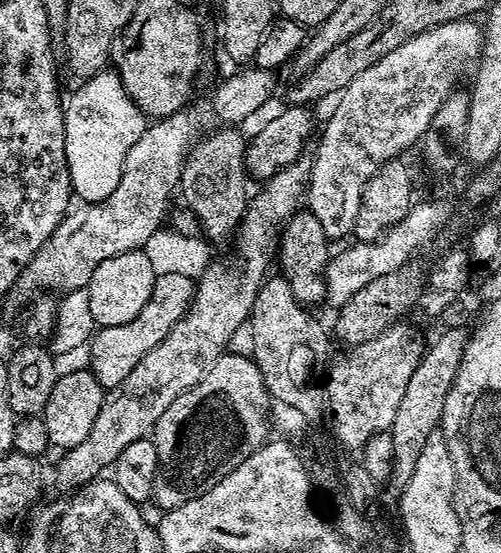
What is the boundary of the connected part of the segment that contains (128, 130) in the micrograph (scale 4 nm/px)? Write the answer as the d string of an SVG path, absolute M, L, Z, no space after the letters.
M106 69L97 75L88 76L82 87L73 91L70 99L66 98L63 103L65 113L65 148L67 149L67 169L71 177L73 195L82 204L103 201L105 197L115 190L120 183L120 174L123 173L123 163L127 153L139 140L140 135L147 126L147 117L131 101L127 89L123 89L123 81L117 76L116 71Z

